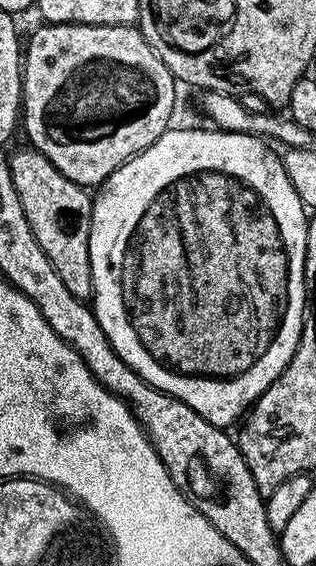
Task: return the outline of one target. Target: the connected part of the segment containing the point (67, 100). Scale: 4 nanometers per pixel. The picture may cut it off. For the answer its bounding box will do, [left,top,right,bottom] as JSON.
[22,22,178,190]

